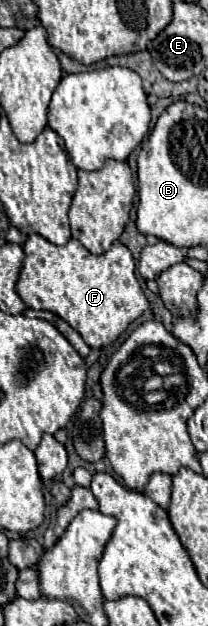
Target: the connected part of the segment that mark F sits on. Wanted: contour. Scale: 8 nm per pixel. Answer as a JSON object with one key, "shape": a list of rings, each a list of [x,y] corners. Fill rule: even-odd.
{"shape":[[[32,234],[24,242],[24,254],[24,266],[16,284],[16,292],[22,298],[22,302],[32,310],[48,310],[66,320],[90,348],[110,346],[128,328],[132,320],[136,320],[144,310],[148,310],[148,300],[136,280],[134,258],[130,250],[120,242],[114,244],[102,256],[94,256],[78,240],[70,240],[64,246],[56,246],[46,238]]]}

